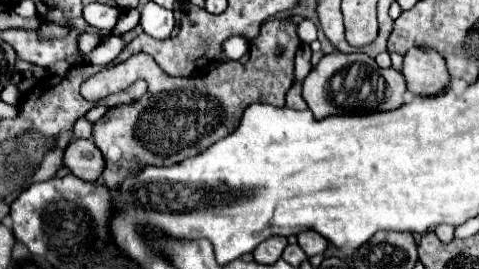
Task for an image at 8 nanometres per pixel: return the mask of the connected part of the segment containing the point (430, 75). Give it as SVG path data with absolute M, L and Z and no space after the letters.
M412 47L404 55L402 75L406 79L408 91L414 95L432 97L450 85L450 73L446 69L444 57L432 47Z

